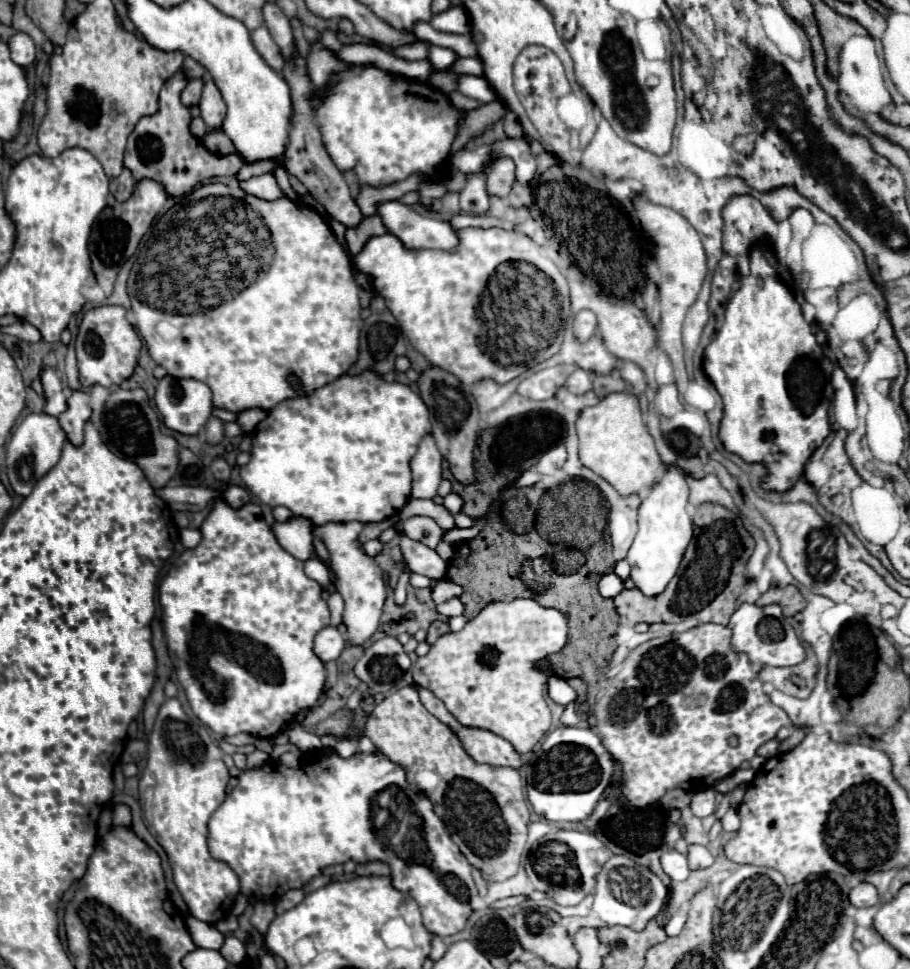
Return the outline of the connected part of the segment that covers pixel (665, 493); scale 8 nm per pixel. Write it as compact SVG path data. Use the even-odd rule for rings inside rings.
M670 464L664 470L662 480L650 488L638 508L638 534L626 556L632 568L630 578L634 580L634 586L640 588L646 596L656 596L658 592L664 592L668 582L674 578L690 540L692 518L688 514L686 474L680 472L676 464Z

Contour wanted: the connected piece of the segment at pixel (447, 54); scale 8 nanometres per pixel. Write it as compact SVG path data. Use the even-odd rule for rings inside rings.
M430 46L428 50L428 58L432 72L450 72L454 62L458 60L456 52L450 52L448 48L438 48L438 46Z

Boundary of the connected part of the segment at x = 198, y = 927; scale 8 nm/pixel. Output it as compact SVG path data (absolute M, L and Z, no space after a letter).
M186 916L186 926L190 930L190 936L198 948L212 948L220 950L224 944L224 934L220 934L212 924L200 922L194 916Z

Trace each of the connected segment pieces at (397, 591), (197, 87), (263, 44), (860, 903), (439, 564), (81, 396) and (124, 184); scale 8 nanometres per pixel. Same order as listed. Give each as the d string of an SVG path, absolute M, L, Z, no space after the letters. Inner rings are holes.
M401 571L397 586L394 589L394 598L398 605L402 605L406 600L409 577L409 573Z
M196 78L196 80L190 80L188 86L184 88L182 92L182 104L186 108L192 108L200 102L200 94L202 94L202 88L204 88L204 80L202 78Z
M260 26L252 32L252 42L254 42L256 50L260 52L260 56L266 60L266 64L270 68L282 70L282 54L280 54L278 46L274 44L274 40L272 40L266 26Z
M862 882L862 884L858 884L856 888L852 888L852 892L850 892L850 902L852 902L856 908L876 906L876 904L878 904L878 890L876 890L872 884Z
M398 523L398 533L402 536L399 546L402 556L404 556L404 562L406 562L412 572L428 576L428 578L444 578L448 562L444 562L436 554L436 550L428 548L422 542L406 538L401 523Z
M74 390L70 396L68 396L68 402L66 402L66 410L58 416L68 440L72 444L82 444L82 430L84 430L84 424L86 420L90 420L92 416L92 408L90 408L90 396L86 392L80 392L80 390Z
M124 168L120 176L116 176L116 178L110 180L110 192L112 192L112 196L114 196L118 202L124 202L124 200L130 198L130 194L132 194L132 190L134 190L134 184L136 184L136 180L134 180L132 174Z

